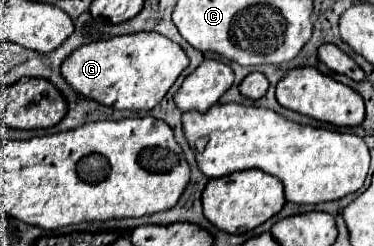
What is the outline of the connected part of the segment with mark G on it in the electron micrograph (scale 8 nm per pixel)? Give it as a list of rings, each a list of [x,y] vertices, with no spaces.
[[[147,31],[83,45],[63,61],[61,73],[77,93],[89,99],[95,99],[107,107],[113,105],[115,109],[141,111],[153,109],[187,65],[189,57],[179,43],[167,39],[165,35]]]

